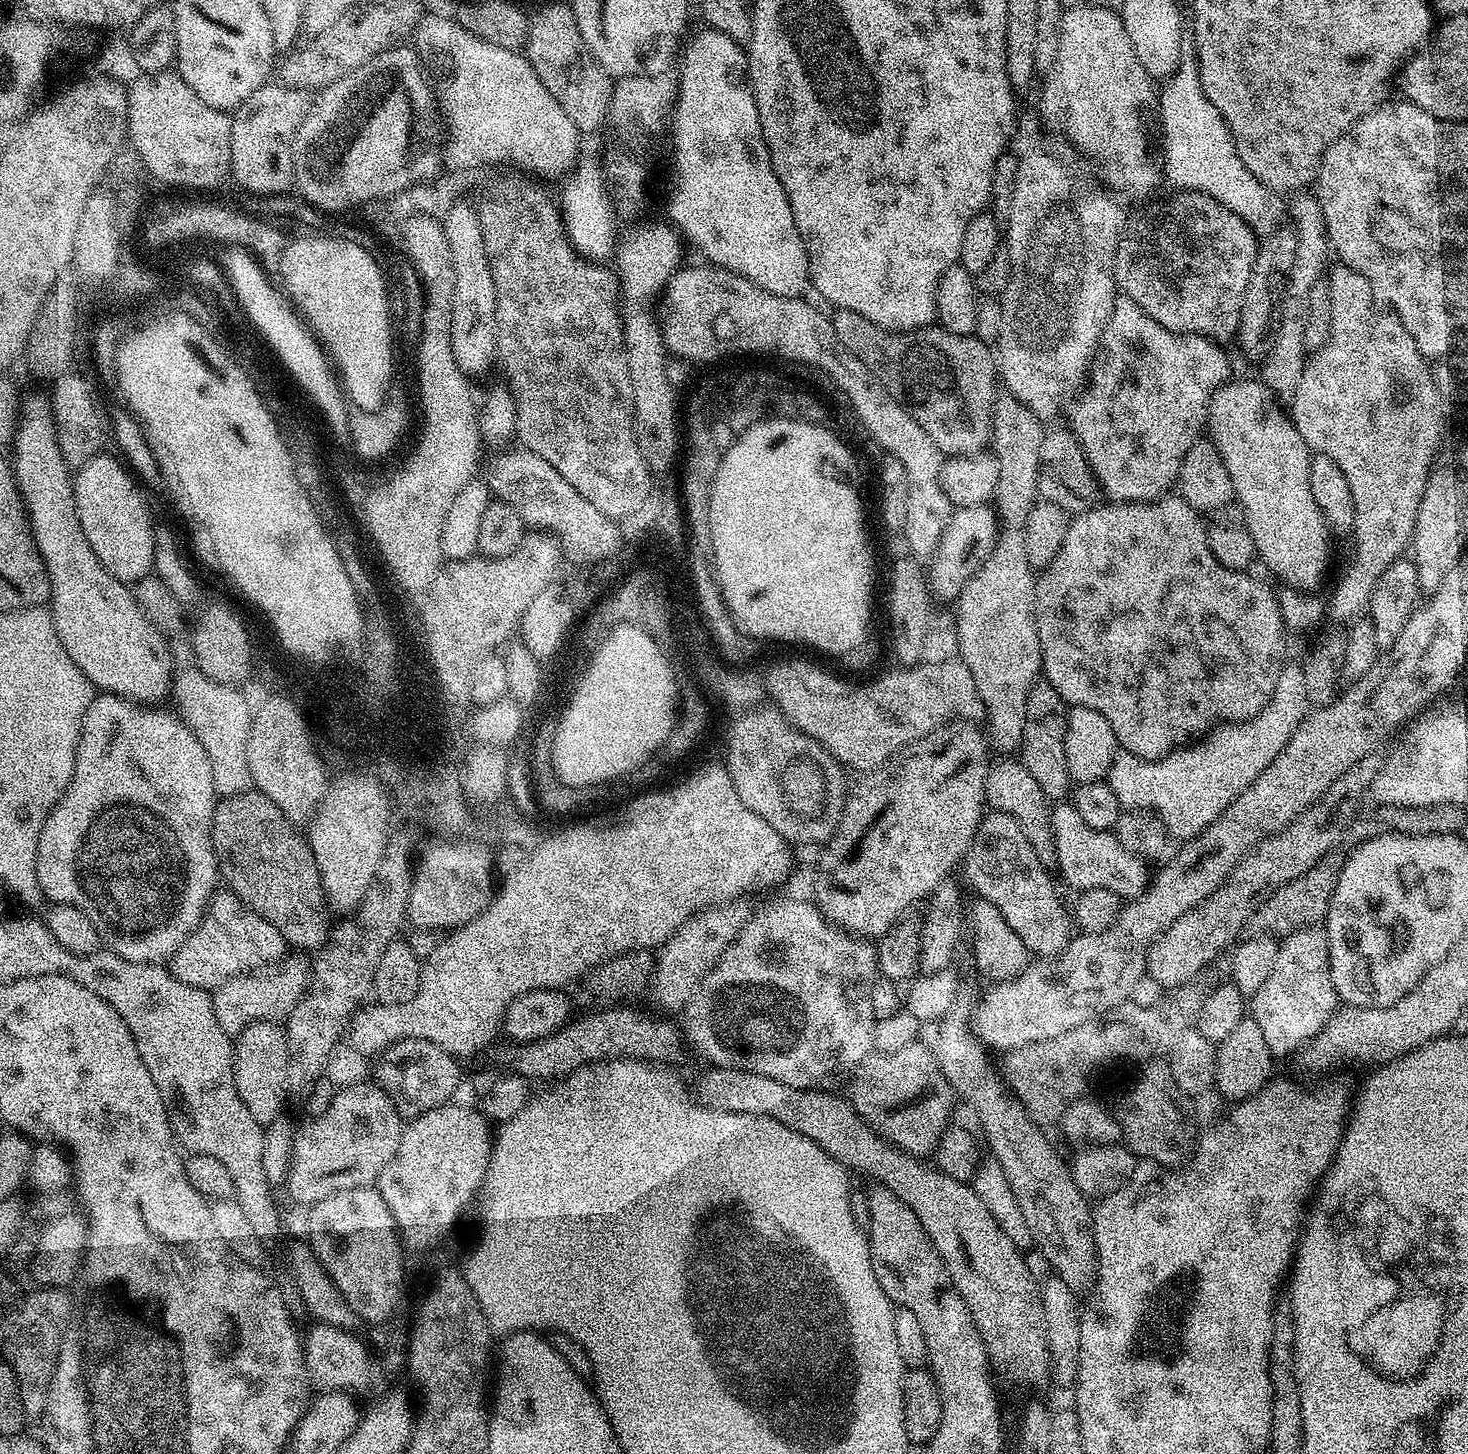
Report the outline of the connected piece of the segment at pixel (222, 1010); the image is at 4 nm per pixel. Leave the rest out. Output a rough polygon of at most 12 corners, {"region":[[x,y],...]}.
{"region":[[285,955],[267,974],[211,993],[230,1037],[255,1020],[283,1021],[308,990],[310,960]]}

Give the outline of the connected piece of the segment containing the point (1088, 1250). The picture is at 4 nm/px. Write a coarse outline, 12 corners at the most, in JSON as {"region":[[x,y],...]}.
{"region":[[964,998],[936,1061],[988,1131],[1035,1251],[1096,1283],[1089,1197],[992,1065]]}

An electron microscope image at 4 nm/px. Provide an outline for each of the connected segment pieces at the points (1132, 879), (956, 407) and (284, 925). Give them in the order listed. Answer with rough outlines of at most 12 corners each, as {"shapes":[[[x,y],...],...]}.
{"shapes":[[[1052,808],[1056,868],[1075,890],[1141,896],[1150,868],[1111,831]],[[854,310],[838,342],[945,457],[983,453],[994,352],[939,326],[891,332]],[[266,794],[217,799],[219,875],[285,945],[334,927],[312,846]]]}

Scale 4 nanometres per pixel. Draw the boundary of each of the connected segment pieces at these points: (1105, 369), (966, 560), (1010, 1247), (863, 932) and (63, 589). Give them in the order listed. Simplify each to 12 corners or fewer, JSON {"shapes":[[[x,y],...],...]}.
{"shapes":[[[1117,295],[1066,412],[1109,501],[1177,483],[1221,345]],[[957,508],[926,568],[940,600],[955,601],[990,554],[998,517]],[[712,1066],[699,1103],[765,1116],[914,1210],[1016,1388],[1049,1383],[1041,1285],[971,1183],[828,1090]],[[958,720],[851,785],[815,903],[879,938],[967,857],[990,744]],[[47,395],[10,463],[58,638],[93,689],[171,693],[167,639],[98,562]]]}

